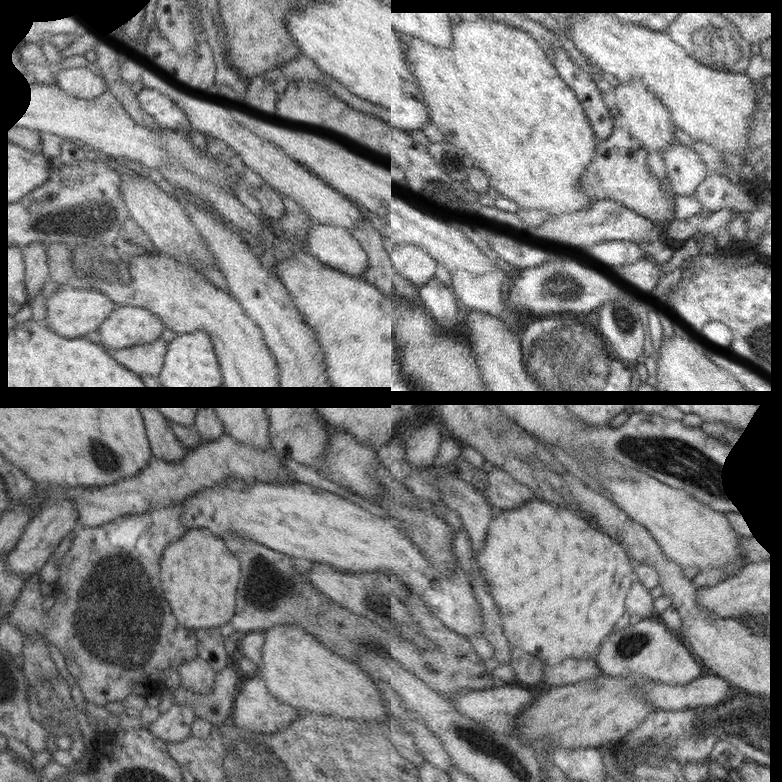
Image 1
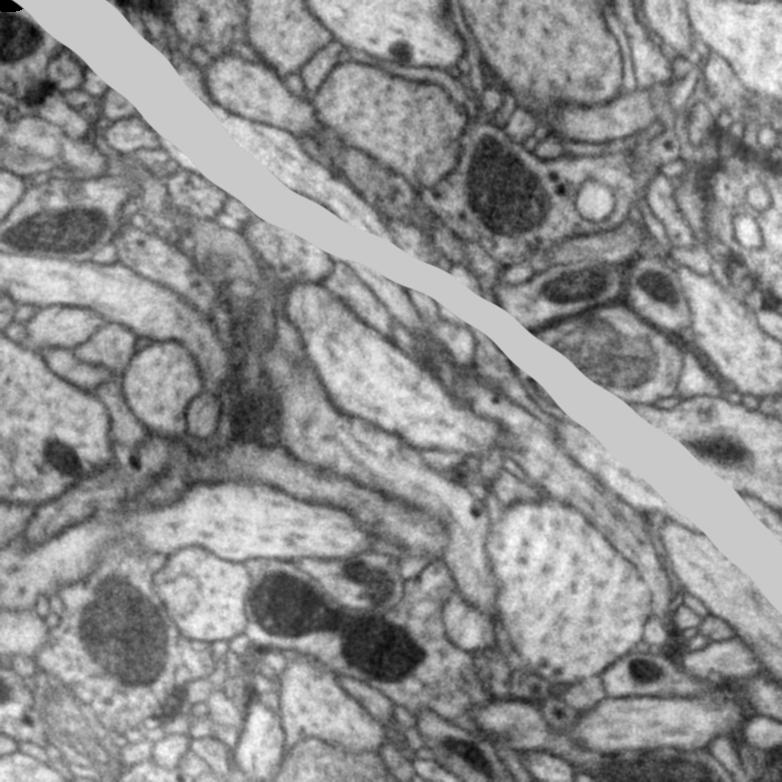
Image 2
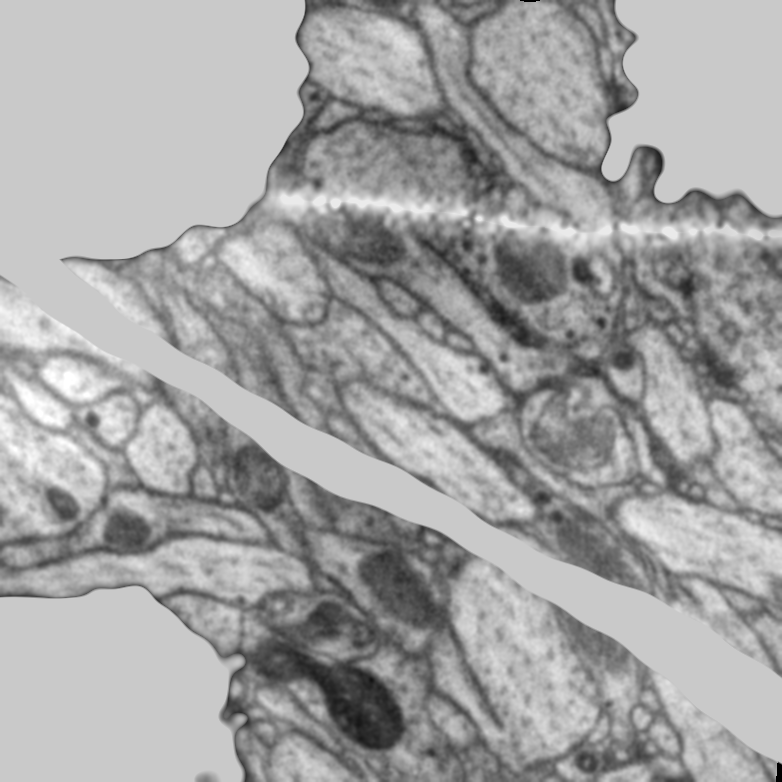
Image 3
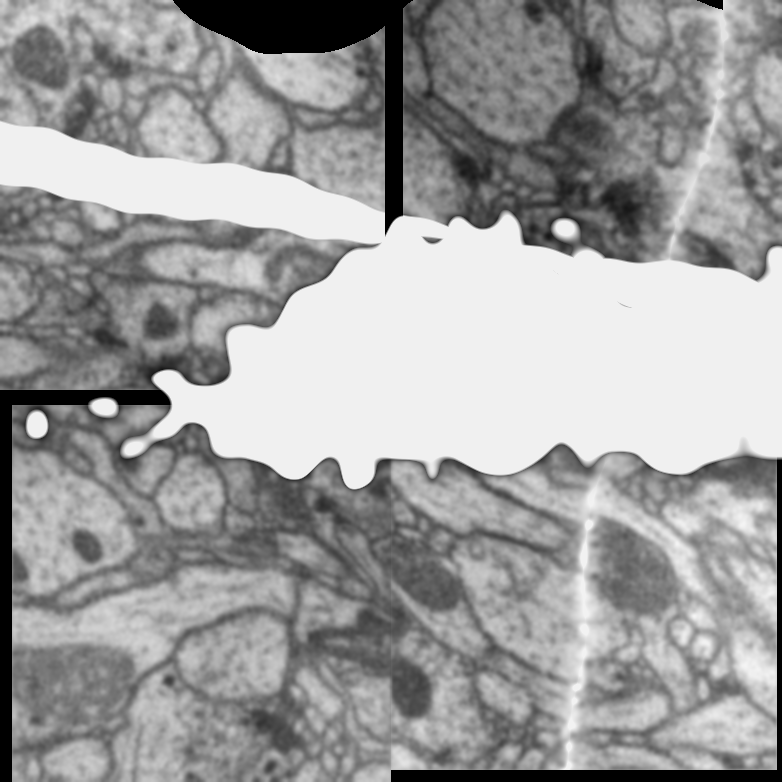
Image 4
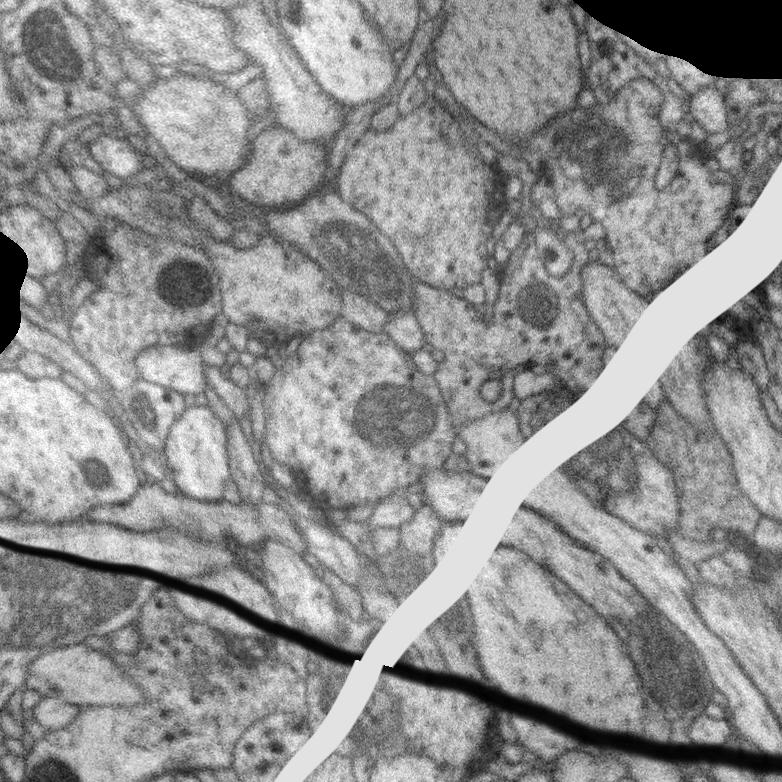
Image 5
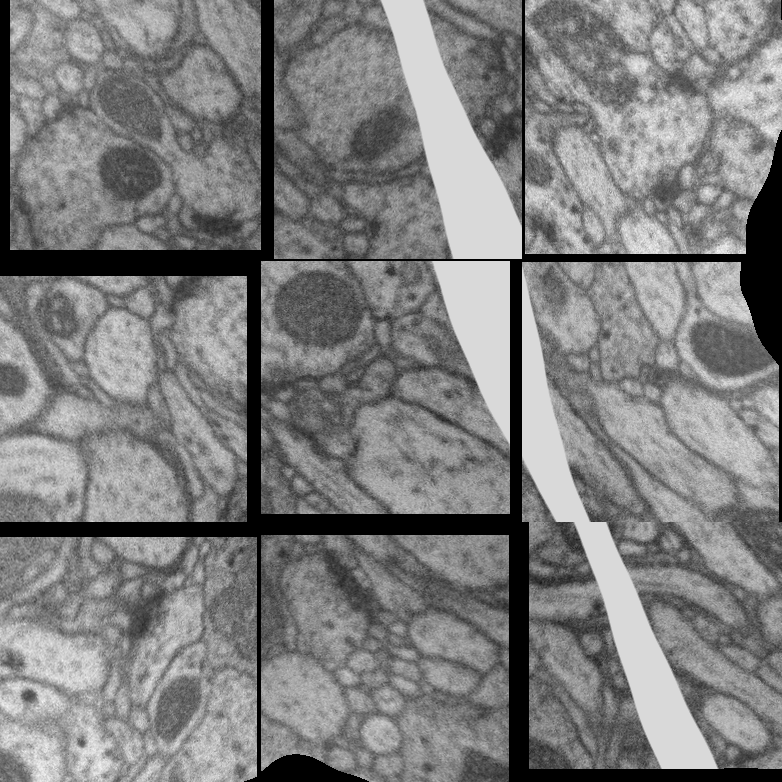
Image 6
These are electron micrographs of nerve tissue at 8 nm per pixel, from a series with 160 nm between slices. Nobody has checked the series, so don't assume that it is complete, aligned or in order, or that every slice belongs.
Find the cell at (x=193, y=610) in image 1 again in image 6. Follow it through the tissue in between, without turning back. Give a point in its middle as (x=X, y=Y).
(x=133, y=502)

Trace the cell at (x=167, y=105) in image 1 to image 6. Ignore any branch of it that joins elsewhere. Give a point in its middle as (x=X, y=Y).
(x=86, y=42)

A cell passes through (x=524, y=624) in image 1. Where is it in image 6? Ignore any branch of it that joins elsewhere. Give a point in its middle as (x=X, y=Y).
(x=449, y=488)

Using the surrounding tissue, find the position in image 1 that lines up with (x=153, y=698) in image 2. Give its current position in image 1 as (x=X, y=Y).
(x=143, y=687)

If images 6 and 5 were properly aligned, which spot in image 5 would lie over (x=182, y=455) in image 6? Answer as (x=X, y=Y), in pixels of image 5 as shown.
(x=259, y=564)

